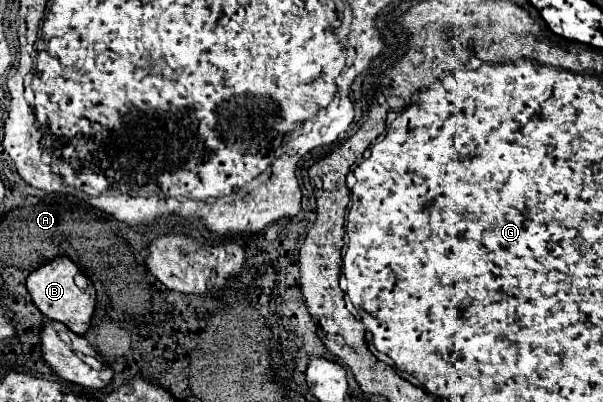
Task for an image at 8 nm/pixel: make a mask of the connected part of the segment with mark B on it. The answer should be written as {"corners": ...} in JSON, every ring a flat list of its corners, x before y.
{"corners":[[55,258,53,262,41,266,33,274,29,274,27,290,29,290,35,306,41,310,43,316,47,316,49,320,55,320,55,322,63,322,75,334,85,336,89,332,89,328,91,328,95,302,87,292,83,292,81,288,75,286,73,278,77,274,79,274,79,268,69,258]]}

